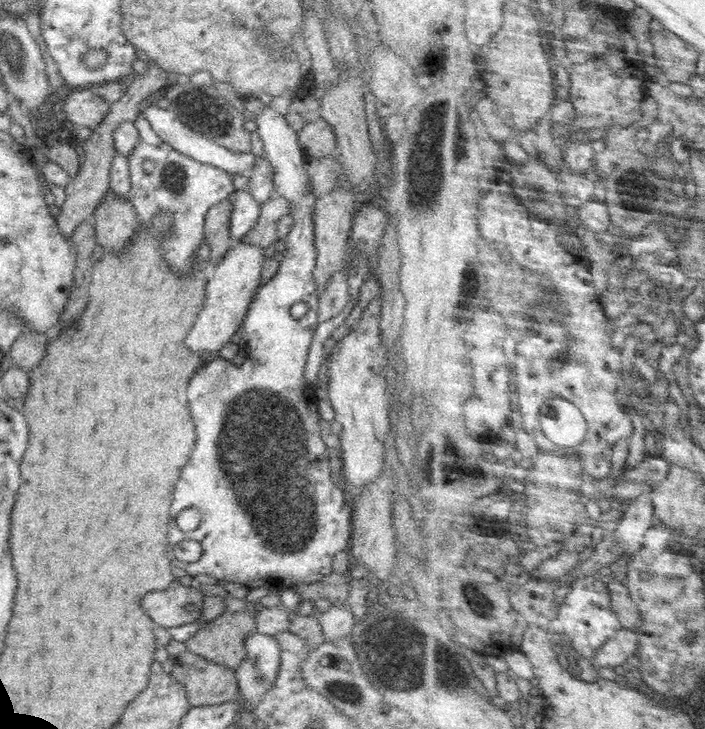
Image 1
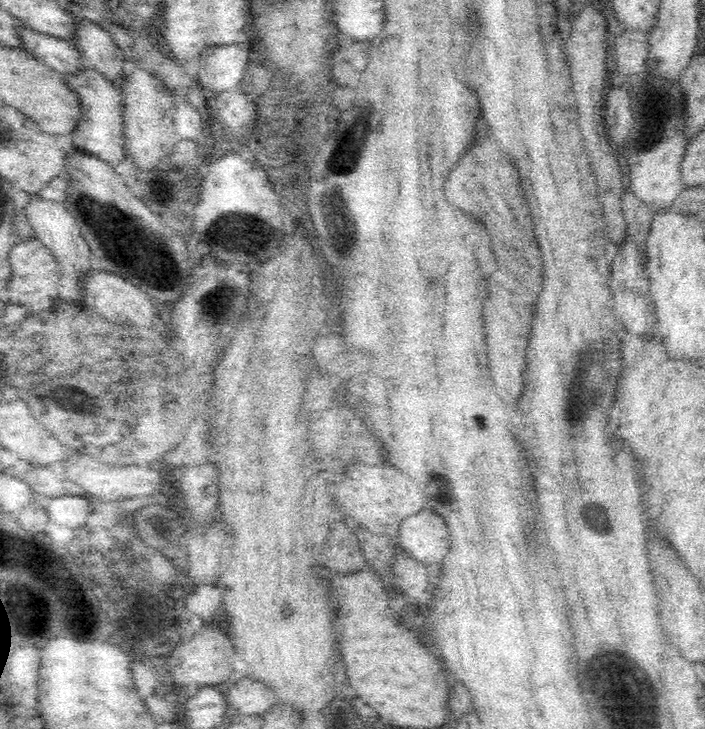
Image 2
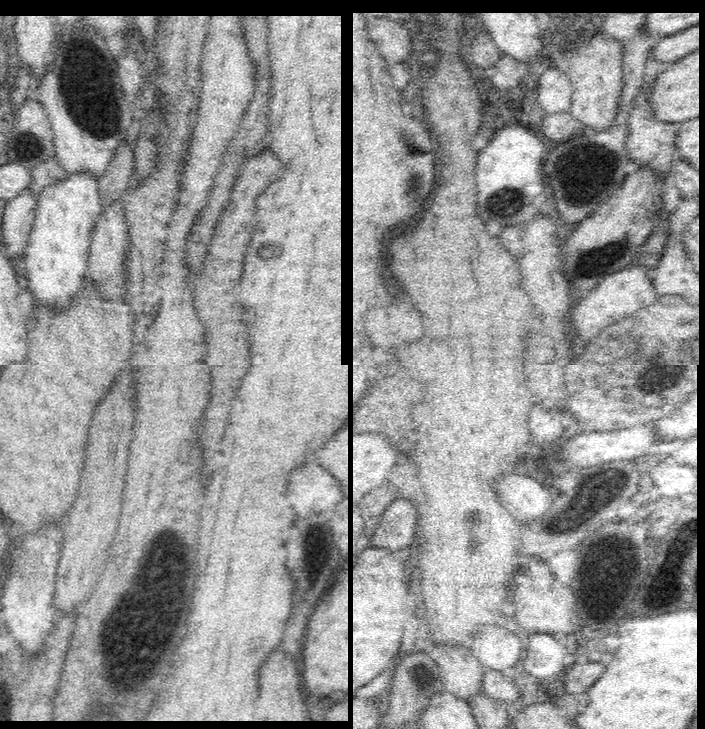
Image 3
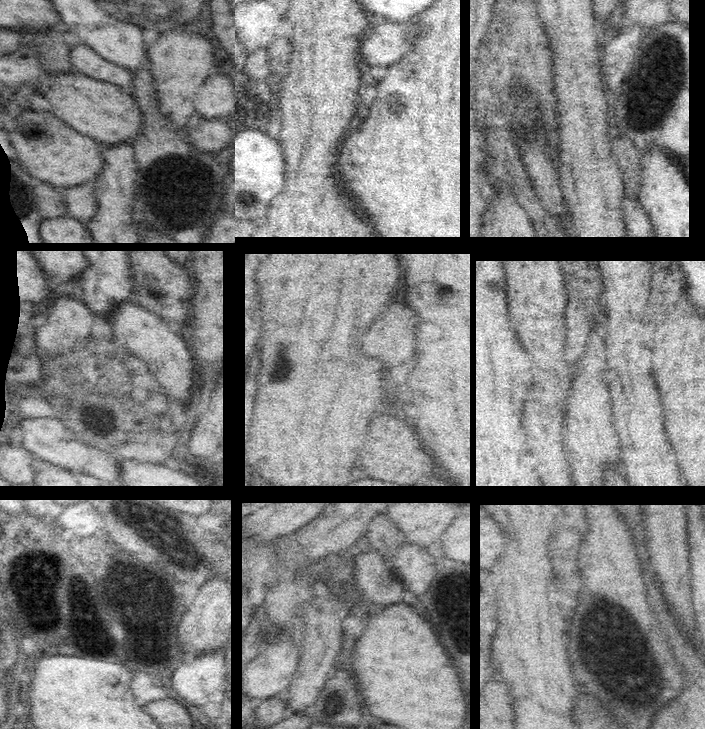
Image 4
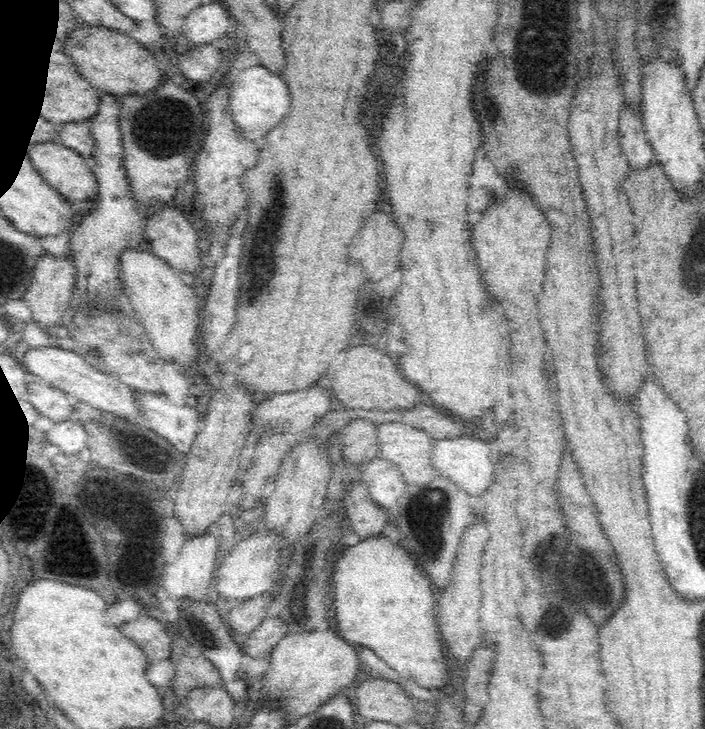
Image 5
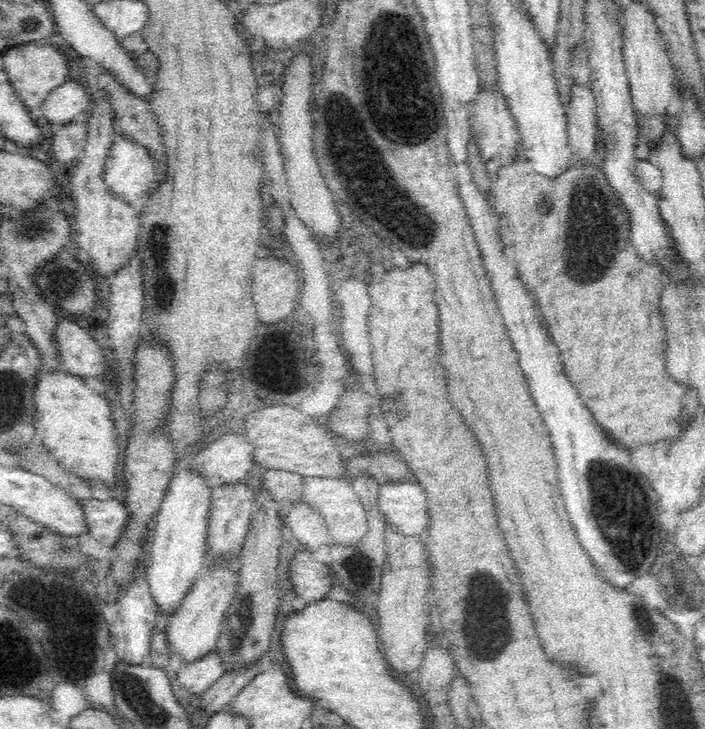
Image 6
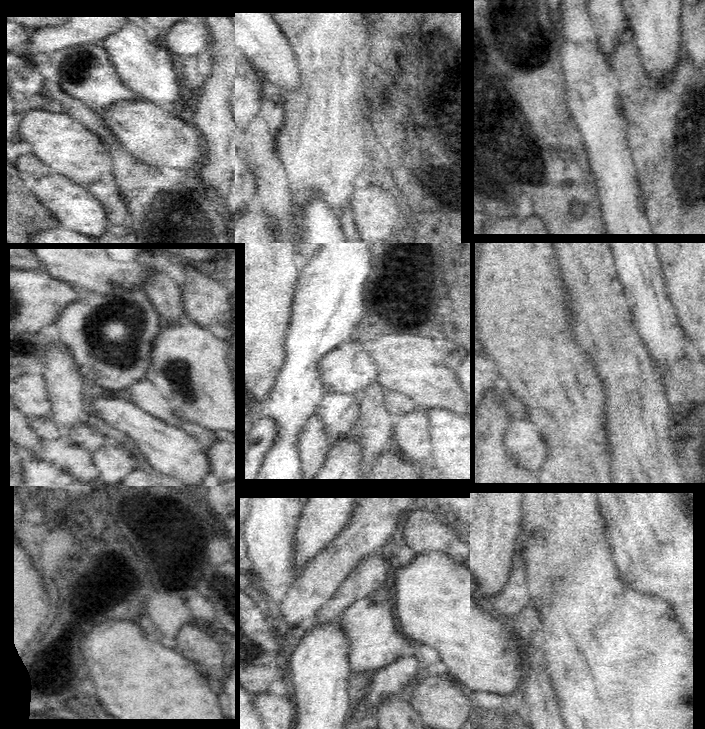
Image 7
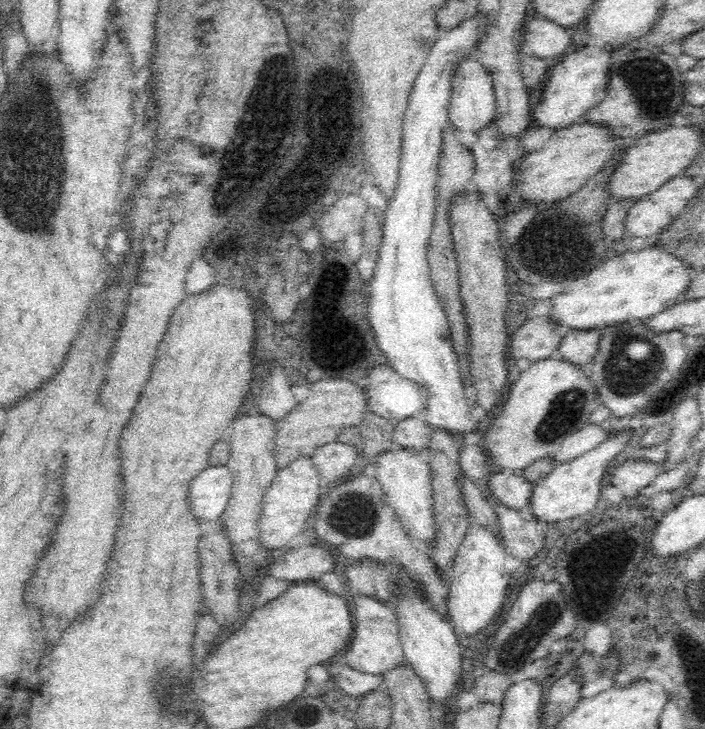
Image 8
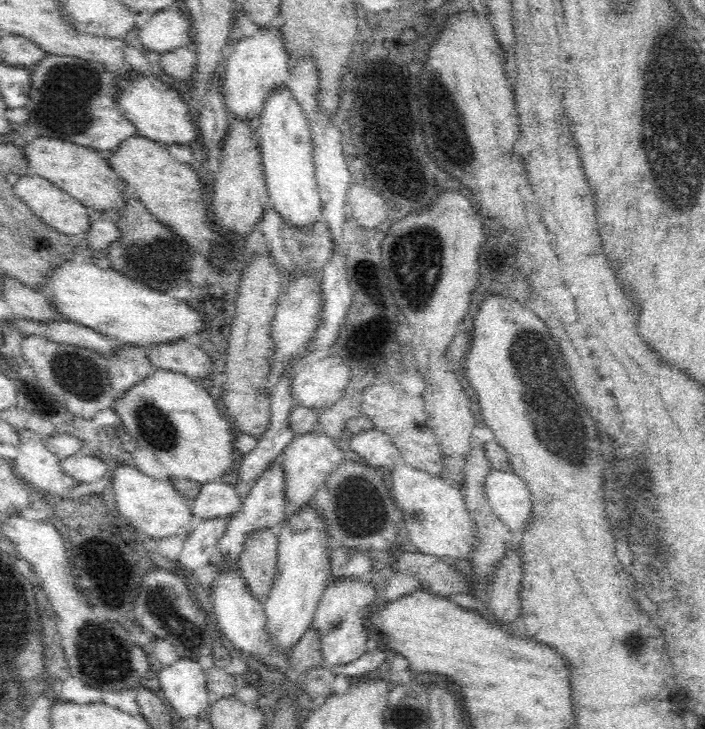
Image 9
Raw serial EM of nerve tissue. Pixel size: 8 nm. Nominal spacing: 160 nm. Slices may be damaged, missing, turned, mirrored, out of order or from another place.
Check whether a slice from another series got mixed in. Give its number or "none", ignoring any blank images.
1

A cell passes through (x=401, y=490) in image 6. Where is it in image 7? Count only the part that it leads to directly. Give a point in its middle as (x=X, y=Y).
(x=522, y=443)

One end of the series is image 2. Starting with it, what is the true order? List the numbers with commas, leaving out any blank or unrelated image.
2, 3, 4, 5, 6, 7, 8, 9

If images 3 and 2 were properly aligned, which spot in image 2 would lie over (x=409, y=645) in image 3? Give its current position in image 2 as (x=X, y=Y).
(x=345, y=675)

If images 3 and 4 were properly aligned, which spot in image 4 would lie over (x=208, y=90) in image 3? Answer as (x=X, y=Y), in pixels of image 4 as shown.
(x=536, y=104)

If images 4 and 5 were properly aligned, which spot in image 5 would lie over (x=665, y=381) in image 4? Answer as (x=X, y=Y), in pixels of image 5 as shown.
(x=638, y=312)

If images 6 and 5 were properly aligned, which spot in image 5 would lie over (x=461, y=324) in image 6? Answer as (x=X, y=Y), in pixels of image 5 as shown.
(x=571, y=291)

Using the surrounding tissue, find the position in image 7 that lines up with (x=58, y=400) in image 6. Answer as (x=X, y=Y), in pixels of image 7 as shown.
(x=168, y=330)

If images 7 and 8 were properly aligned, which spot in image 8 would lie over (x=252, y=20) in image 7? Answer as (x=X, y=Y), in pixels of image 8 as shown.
(x=467, y=37)

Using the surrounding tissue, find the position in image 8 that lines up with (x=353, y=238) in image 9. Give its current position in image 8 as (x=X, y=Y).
(x=351, y=238)

